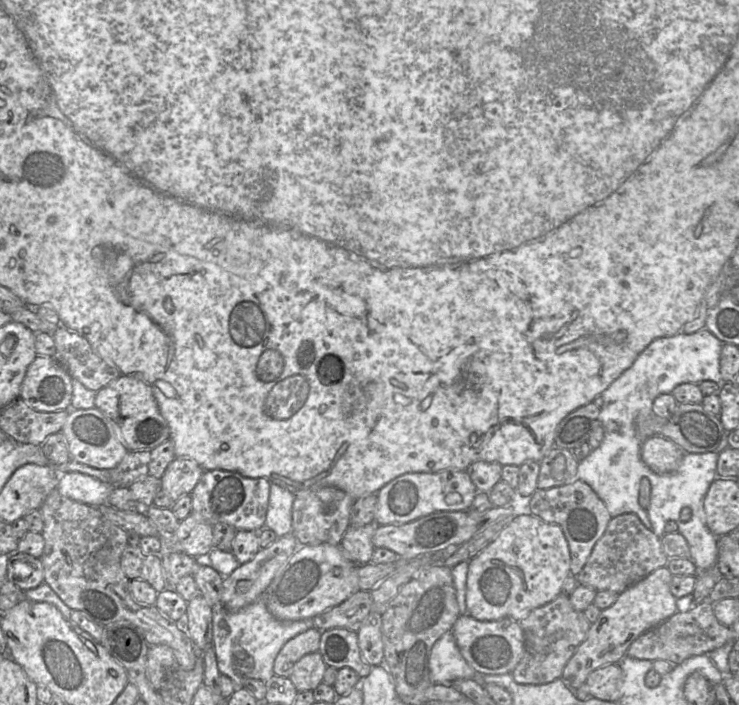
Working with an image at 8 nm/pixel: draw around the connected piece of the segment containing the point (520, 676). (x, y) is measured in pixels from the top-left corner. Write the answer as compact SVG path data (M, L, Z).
M562 593L518 622L524 632L524 654L511 674L520 684L547 684L561 678L565 665L587 637L591 625L583 612L572 607L569 596Z

